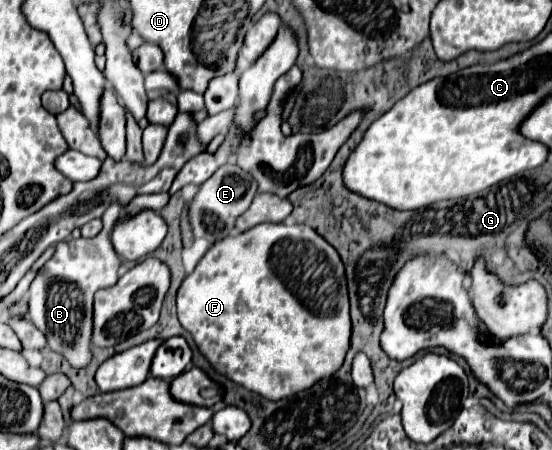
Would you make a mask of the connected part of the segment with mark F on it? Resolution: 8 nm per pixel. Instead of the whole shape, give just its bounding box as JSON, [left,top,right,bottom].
[178,224,350,400]

